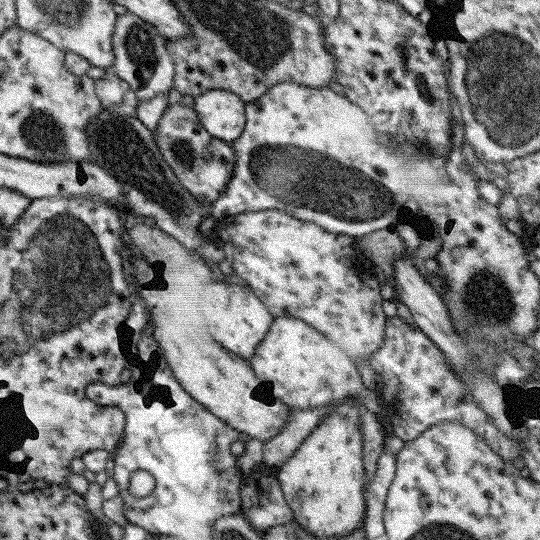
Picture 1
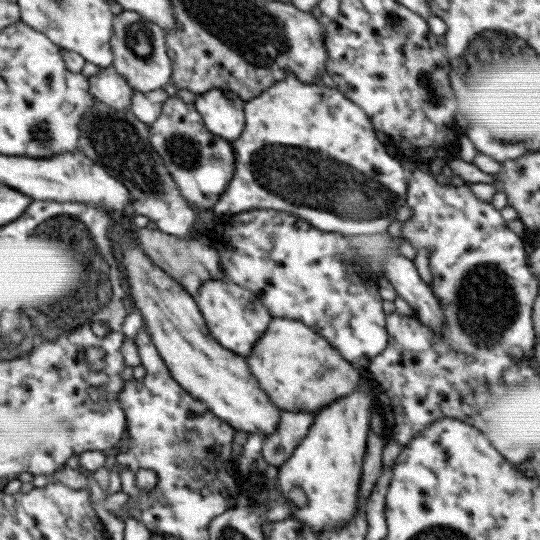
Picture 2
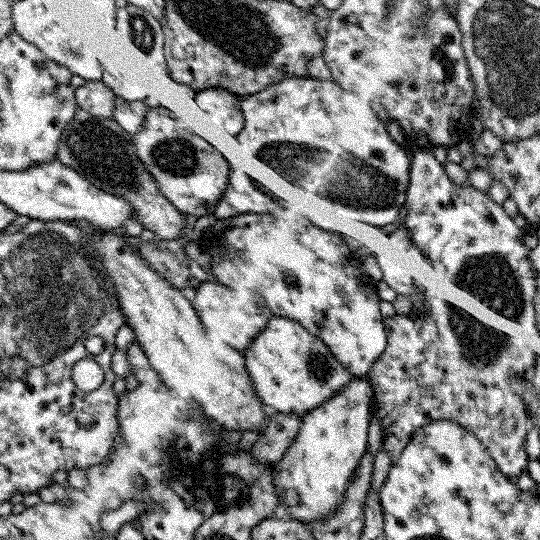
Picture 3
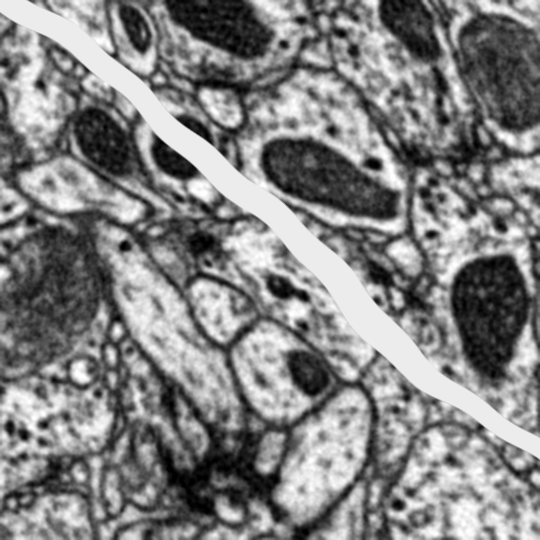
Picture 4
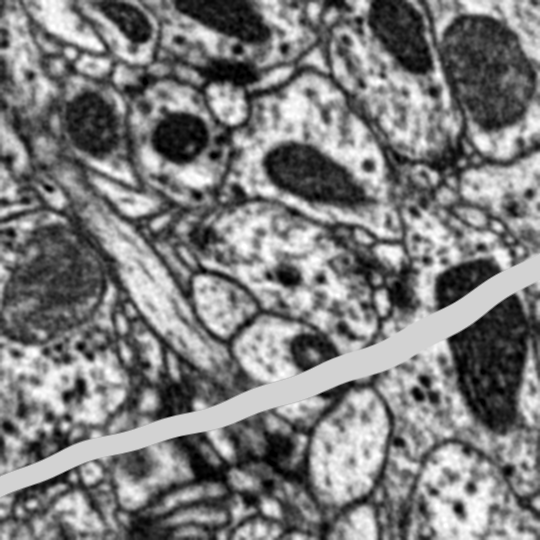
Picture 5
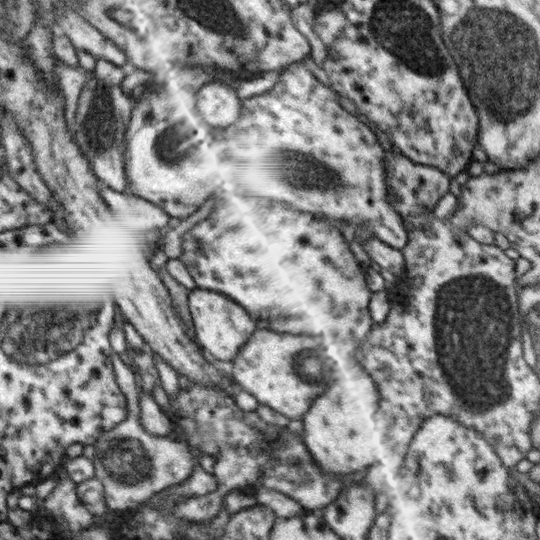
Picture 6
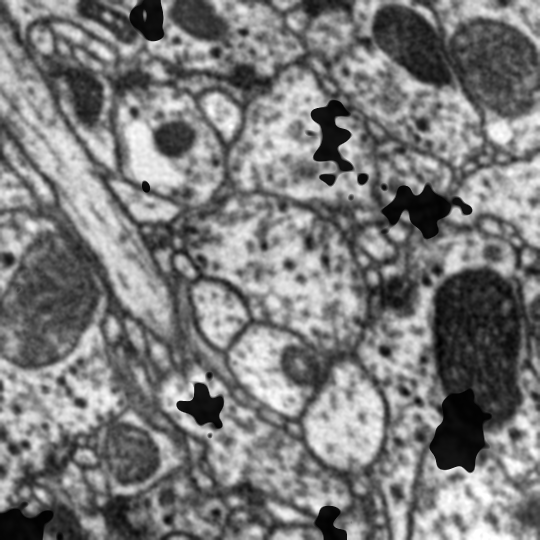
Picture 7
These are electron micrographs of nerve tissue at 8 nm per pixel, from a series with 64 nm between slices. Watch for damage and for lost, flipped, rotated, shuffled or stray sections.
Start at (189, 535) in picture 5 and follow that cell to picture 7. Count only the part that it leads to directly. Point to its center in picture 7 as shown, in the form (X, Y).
(244, 538)

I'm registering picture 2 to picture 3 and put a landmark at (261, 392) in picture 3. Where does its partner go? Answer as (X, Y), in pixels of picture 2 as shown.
(264, 393)

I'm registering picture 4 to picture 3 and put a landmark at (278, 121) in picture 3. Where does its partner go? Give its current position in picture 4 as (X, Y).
(280, 114)

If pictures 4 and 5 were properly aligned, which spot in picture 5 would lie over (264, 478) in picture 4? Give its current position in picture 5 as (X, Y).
(292, 473)

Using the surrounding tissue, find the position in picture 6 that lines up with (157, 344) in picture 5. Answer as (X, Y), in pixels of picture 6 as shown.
(157, 369)

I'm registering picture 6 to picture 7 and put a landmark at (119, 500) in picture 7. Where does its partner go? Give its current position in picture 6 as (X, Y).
(113, 510)

